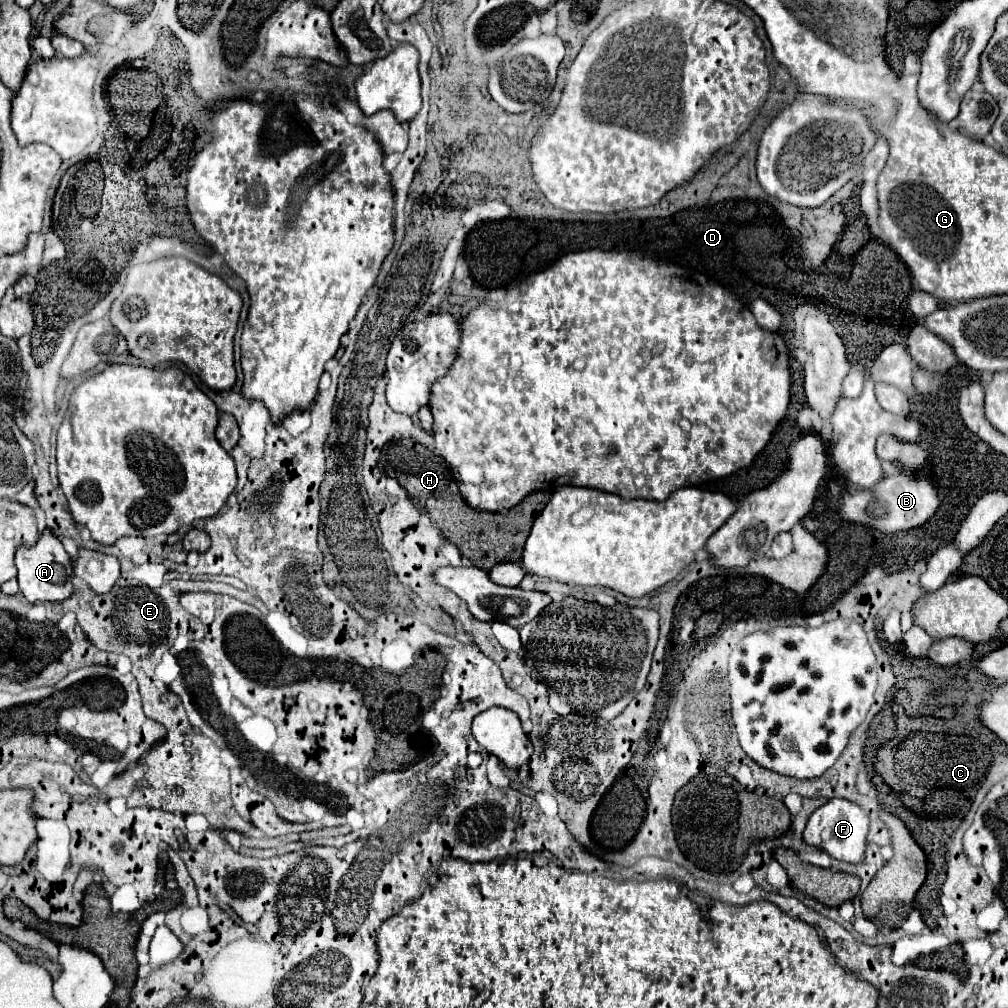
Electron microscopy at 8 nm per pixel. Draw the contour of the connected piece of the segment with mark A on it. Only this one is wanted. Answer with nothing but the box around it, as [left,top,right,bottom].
[15,530,73,602]

